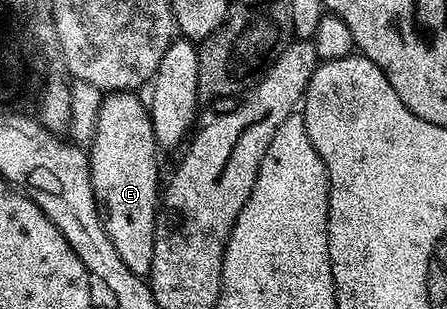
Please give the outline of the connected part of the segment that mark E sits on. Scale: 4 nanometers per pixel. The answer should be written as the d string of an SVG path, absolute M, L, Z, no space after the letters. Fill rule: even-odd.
M135 91L109 92L100 101L96 129L87 149L88 169L90 170L90 182L94 190L96 206L100 210L100 216L104 219L104 229L114 242L114 250L126 262L126 267L134 270L134 274L147 277L152 271L152 259L154 258L154 232L156 231L156 213L158 211L158 197L162 192L162 176L156 169L156 156L158 149L152 119L148 117L148 109L145 101L140 101Z

